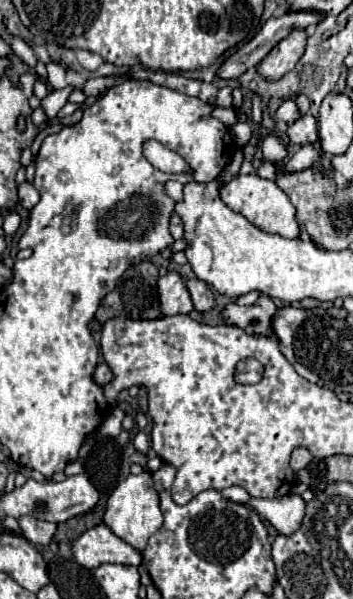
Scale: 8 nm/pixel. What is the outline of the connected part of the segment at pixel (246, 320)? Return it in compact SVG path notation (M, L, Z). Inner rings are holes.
M261 295L253 305L247 305L241 309L225 309L223 319L229 325L245 329L247 333L263 335L271 329L271 319L275 311L277 311L275 303L267 295Z

